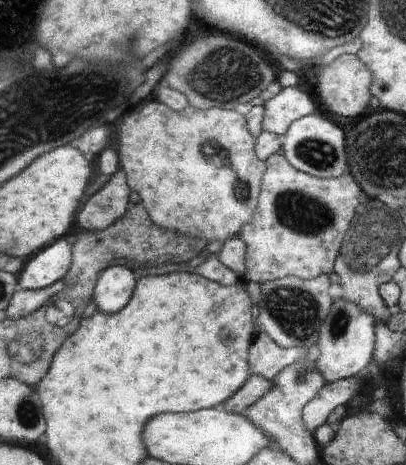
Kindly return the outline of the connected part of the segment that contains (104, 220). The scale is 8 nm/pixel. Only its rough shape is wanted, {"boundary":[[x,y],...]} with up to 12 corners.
{"boundary":[[119,168],[85,202],[79,231],[110,228],[126,215],[130,186]]}

